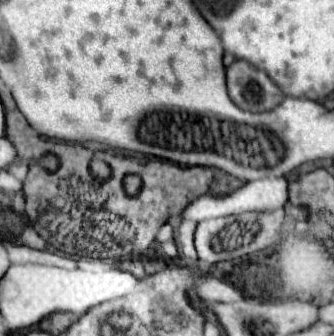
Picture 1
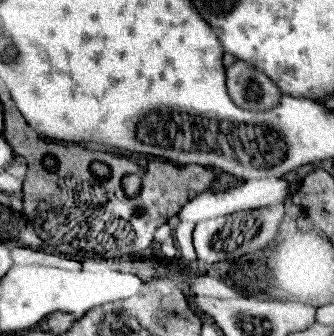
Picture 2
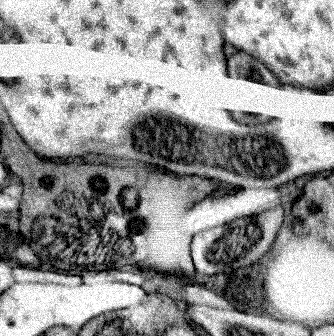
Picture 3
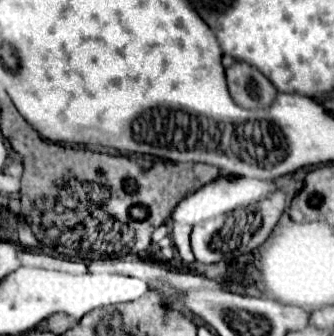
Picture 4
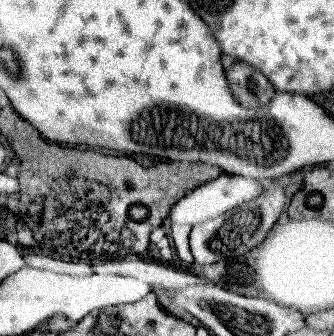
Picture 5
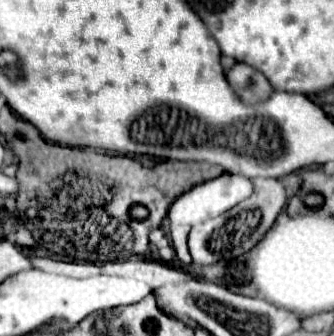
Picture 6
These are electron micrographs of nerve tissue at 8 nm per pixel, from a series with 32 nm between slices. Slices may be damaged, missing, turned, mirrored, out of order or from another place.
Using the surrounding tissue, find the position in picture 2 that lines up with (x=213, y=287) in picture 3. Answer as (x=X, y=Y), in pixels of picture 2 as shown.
(x=214, y=275)

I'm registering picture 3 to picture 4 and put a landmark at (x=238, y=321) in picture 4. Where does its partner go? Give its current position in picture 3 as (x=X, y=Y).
(x=236, y=335)

